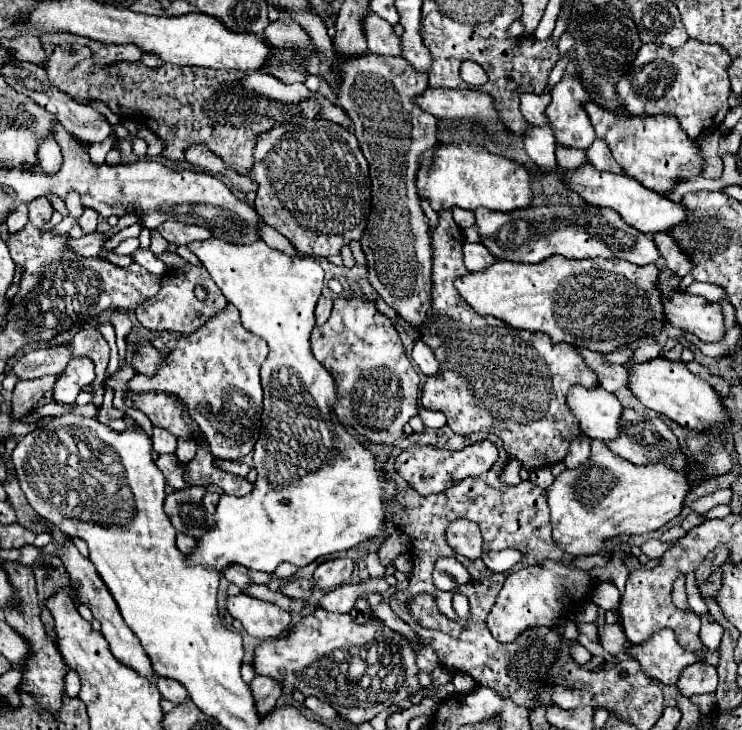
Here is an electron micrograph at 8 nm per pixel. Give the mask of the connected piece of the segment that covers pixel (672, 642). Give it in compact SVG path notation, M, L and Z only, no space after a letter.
M664 629L658 635L650 637L648 641L634 645L630 653L634 655L636 661L640 661L646 675L666 685L674 685L680 677L680 671L686 665L692 665L698 659L702 659L698 651L686 651L678 643L672 629Z

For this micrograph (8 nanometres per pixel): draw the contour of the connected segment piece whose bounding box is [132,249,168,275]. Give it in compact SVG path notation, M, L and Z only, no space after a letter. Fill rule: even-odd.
M138 249L138 251L132 253L132 257L134 257L134 261L136 261L138 265L150 269L150 271L156 273L156 275L164 275L164 271L168 269L168 267L164 265L164 261L160 261L150 249Z

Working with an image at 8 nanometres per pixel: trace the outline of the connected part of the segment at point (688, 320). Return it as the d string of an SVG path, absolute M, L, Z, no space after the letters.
M662 293L662 303L666 305L666 319L674 327L680 327L700 341L716 343L726 335L724 313L718 303L710 303L704 297L688 293Z

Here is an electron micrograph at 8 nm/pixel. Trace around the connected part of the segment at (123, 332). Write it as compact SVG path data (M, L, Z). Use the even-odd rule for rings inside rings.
M113 311L110 315L110 322L113 325L116 333L116 343L120 364L125 360L126 356L126 337L132 328L132 322L126 313L122 311Z

